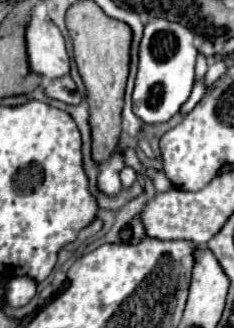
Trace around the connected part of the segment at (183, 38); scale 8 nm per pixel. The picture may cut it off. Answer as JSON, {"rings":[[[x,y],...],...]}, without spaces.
{"rings":[[[153,19],[145,25],[139,43],[139,67],[133,91],[133,113],[147,125],[169,121],[179,107],[187,101],[193,89],[197,49],[193,45],[195,35],[181,23],[167,19]]]}

